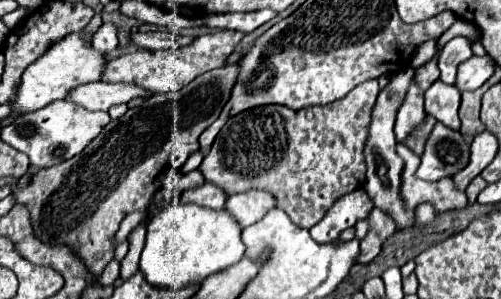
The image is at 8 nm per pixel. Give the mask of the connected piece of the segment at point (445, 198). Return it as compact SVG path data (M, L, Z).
M404 158L404 186L400 186L400 194L404 194L404 206L408 208L422 202L432 202L440 212L446 212L468 203L465 192L456 190L450 178L442 178L440 182L418 180L414 176L414 158Z

